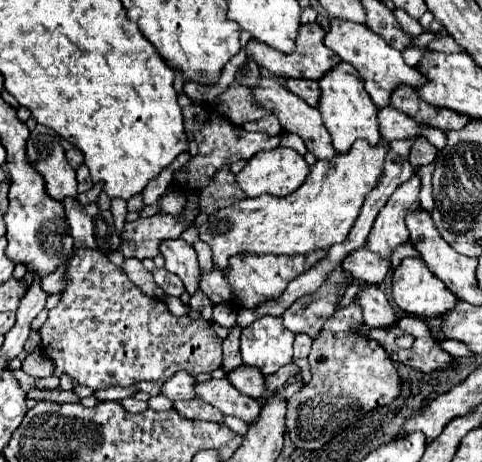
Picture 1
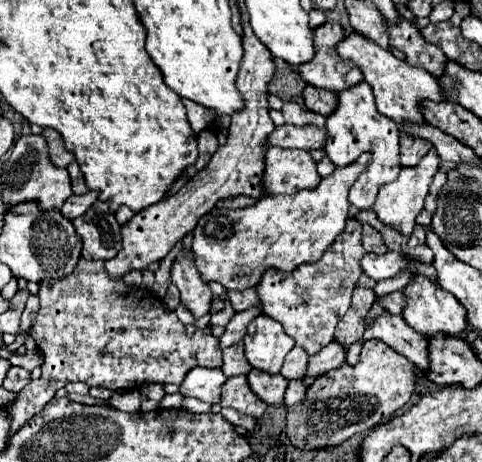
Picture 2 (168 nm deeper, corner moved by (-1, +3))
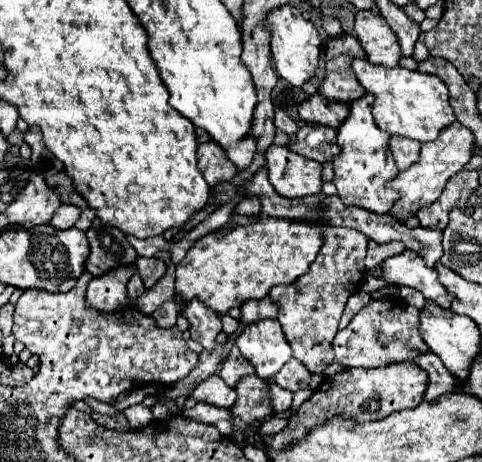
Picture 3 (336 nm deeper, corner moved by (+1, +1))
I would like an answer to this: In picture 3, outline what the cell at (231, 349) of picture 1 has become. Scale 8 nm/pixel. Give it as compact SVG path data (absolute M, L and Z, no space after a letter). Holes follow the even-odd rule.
M232 346L228 358L224 360L222 364L222 370L220 370L220 378L228 384L228 386L236 386L238 380L242 376L248 376L248 374L254 374L254 366L240 354L240 350L236 346Z

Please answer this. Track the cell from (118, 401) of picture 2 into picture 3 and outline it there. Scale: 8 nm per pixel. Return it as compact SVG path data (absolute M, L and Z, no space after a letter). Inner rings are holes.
M136 404L136 406L128 406L128 408L124 410L124 416L128 418L130 426L132 426L132 428L136 428L136 430L140 430L140 428L148 426L150 422L154 422L154 416L152 416L152 410L150 410L150 408L146 408L144 404Z

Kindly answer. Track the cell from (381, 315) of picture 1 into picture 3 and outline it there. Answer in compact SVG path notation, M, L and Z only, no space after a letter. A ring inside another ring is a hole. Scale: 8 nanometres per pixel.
M420 354L420 358L416 358L416 364L428 372L428 390L424 400L436 402L436 398L440 398L442 394L456 390L456 378L452 378L452 374L446 370L440 358L436 358L436 354Z

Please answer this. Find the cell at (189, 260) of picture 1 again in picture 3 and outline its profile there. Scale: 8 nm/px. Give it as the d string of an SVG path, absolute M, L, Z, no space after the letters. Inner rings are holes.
M192 300L184 306L184 316L190 322L190 338L200 342L204 350L216 348L216 336L222 330L220 316L208 308L202 306L202 302Z

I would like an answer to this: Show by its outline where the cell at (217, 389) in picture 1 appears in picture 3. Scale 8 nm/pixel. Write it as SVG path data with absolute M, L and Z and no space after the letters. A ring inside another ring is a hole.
M256 374L244 376L238 386L238 400L232 406L232 414L244 420L246 424L252 424L256 420L264 420L272 414L272 404L270 404L270 386L268 380L258 378Z

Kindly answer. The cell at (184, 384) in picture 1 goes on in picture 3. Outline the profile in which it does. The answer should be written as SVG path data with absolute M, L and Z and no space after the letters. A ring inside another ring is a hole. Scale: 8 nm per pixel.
M210 376L208 380L200 382L194 392L192 398L198 402L206 402L212 406L220 406L220 408L232 408L236 402L236 390L226 386L226 382L220 376Z

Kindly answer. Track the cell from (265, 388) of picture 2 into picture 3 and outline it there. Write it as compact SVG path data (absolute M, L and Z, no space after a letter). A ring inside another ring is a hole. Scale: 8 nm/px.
M270 380L270 398L272 398L272 406L276 414L286 412L292 406L292 394L280 386L274 386L272 380Z

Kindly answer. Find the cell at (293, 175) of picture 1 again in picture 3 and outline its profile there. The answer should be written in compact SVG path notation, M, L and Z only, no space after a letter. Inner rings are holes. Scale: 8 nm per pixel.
M272 144L266 150L268 178L284 198L304 198L322 190L322 164Z

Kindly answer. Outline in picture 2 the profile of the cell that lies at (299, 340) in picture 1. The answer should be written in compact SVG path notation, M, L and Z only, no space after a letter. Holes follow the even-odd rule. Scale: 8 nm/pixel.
M294 346L294 348L288 352L288 356L286 356L286 360L284 360L284 366L282 366L280 374L282 374L284 378L288 378L288 380L292 380L292 378L304 378L306 362L308 362L306 350Z

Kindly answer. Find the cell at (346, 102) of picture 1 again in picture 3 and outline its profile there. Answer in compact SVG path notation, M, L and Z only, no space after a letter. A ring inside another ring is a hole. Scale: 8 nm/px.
M366 94L360 100L354 100L350 104L348 120L338 128L338 146L342 148L342 152L332 162L336 172L334 184L338 188L340 200L346 206L360 206L374 214L388 214L388 210L394 206L400 194L386 188L386 182L390 178L396 178L398 170L388 150L390 134L380 130L372 118L372 102L374 102L372 94Z

